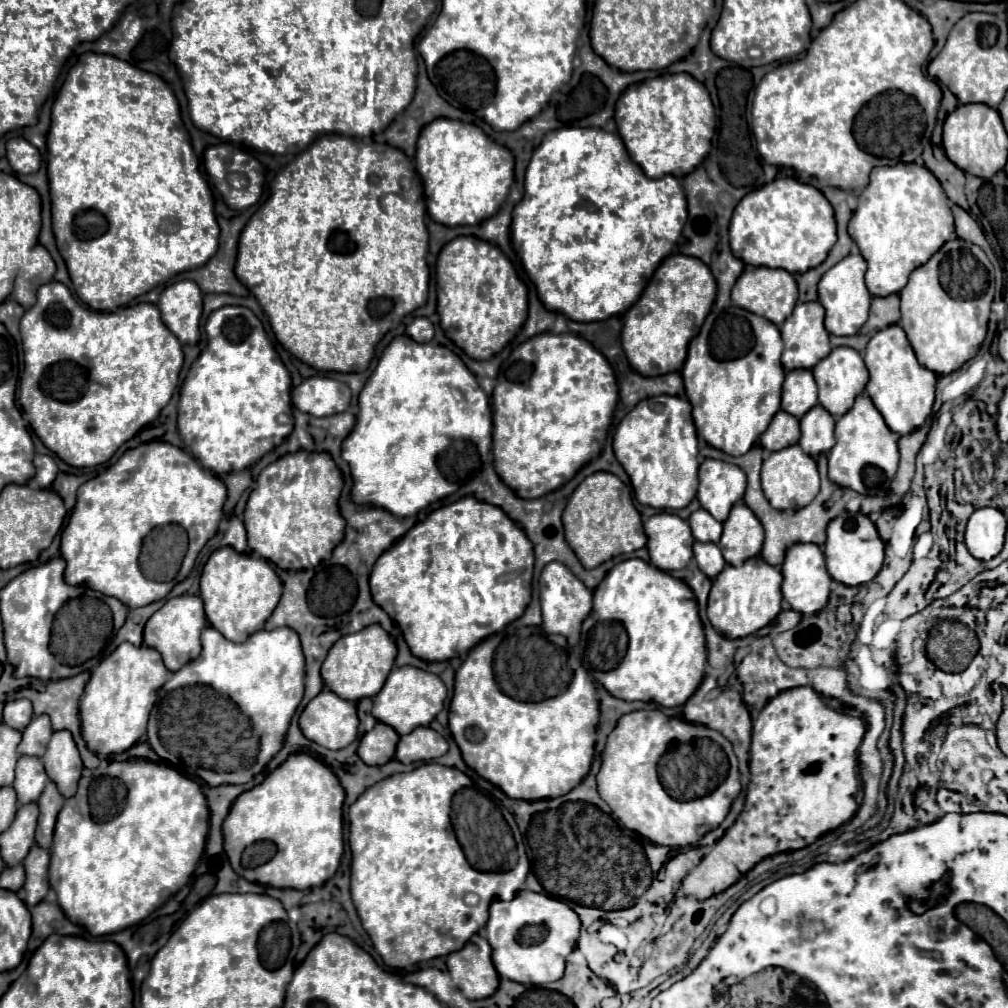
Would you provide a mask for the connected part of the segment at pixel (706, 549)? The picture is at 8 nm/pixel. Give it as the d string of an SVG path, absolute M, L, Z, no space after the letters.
M695 541L693 543L693 555L695 555L695 561L697 561L699 569L709 579L717 577L725 567L725 559L721 555L721 549L715 543L699 543L699 541Z

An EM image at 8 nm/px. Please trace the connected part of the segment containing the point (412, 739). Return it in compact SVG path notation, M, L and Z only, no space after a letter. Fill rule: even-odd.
M417 727L417 731L411 731L399 739L395 759L405 765L415 761L431 761L445 755L447 749L447 741L437 731L431 727Z

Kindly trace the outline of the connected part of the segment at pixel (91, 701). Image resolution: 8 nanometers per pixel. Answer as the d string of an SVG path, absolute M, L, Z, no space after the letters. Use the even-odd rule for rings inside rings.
M121 643L121 647L105 657L91 673L79 703L81 731L89 751L97 755L117 755L143 741L149 711L157 699L159 687L167 681L167 673L161 653L147 645L133 647L131 643Z

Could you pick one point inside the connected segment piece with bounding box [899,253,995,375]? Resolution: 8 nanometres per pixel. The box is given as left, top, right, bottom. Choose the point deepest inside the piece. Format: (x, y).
(944, 332)

